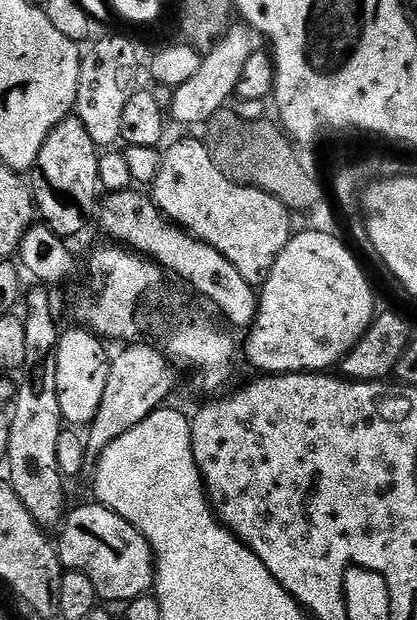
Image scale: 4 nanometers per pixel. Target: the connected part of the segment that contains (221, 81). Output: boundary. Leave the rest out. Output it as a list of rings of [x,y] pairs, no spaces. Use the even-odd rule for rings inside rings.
[[[232,25],[216,46],[205,55],[201,68],[197,68],[193,80],[174,87],[175,99],[169,111],[170,121],[172,118],[173,121],[180,122],[175,123],[180,127],[202,127],[217,111],[224,109],[230,103],[227,101],[232,101],[237,80],[241,80],[241,72],[245,69],[245,60],[253,56],[256,48],[257,35],[250,26]]]

